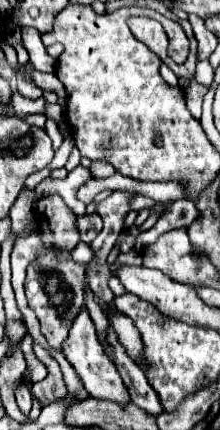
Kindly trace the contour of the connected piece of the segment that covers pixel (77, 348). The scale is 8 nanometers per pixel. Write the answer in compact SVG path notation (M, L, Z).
M83 306L83 312L79 312L79 316L75 316L75 320L71 324L71 332L67 334L67 340L63 340L63 354L71 362L71 366L77 370L85 390L93 398L113 400L113 402L119 402L119 404L131 402L131 398L127 396L127 388L123 388L123 380L119 380L119 372L117 372L115 364L107 358L107 354L105 354L105 350L103 350L103 346L97 338L95 324L93 324L85 306Z

